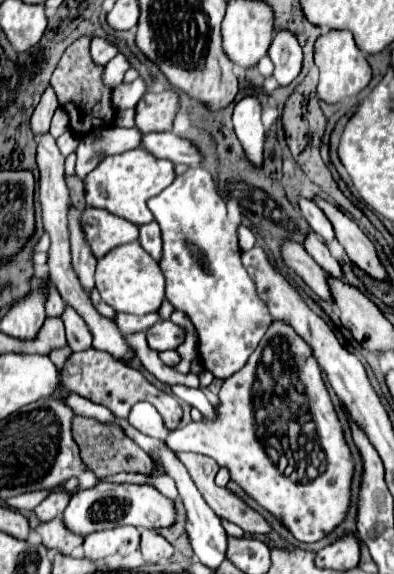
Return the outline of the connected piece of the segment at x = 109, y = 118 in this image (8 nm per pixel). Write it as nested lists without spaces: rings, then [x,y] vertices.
[[[81,36],[77,38],[63,54],[59,60],[53,76],[51,76],[51,86],[55,88],[59,96],[61,108],[69,116],[69,126],[77,136],[85,136],[95,128],[105,128],[115,122],[115,108],[111,94],[113,90],[103,82],[103,70],[105,66],[99,66],[91,58],[91,36]]]

